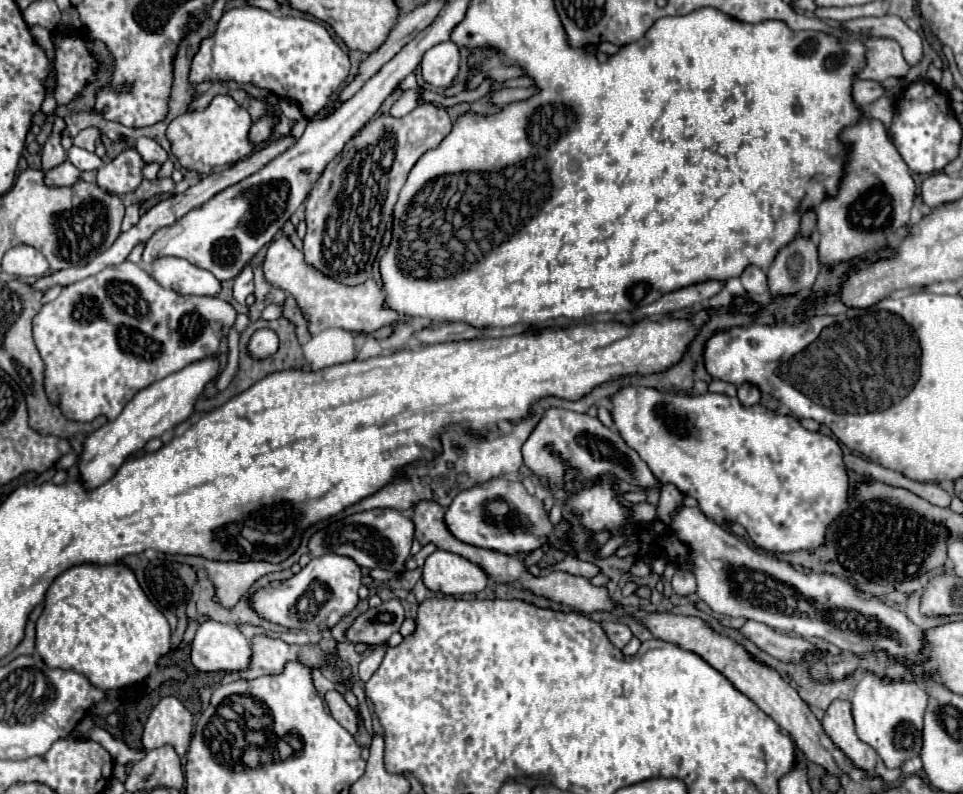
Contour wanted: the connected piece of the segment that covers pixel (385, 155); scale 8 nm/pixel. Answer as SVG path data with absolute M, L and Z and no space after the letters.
M420 102L402 118L394 118L390 112L372 118L326 166L318 184L308 194L306 262L342 284L360 284L370 278L386 224L408 172L424 152L442 142L442 136L450 128L452 120L448 112L432 102Z

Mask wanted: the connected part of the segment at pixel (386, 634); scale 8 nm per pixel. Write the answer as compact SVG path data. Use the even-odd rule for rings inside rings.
M400 600L382 602L378 608L368 608L364 614L356 616L352 626L344 632L352 644L366 642L378 646L390 638L390 634L398 632L404 622L404 608Z

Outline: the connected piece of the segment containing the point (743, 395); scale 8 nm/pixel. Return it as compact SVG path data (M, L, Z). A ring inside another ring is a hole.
M742 384L738 388L738 398L744 406L754 406L756 402L760 402L760 390L754 384Z

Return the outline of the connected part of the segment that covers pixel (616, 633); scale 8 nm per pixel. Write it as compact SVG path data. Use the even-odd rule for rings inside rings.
M600 622L600 624L616 648L624 648L630 642L632 632L626 624L622 624L622 622Z

